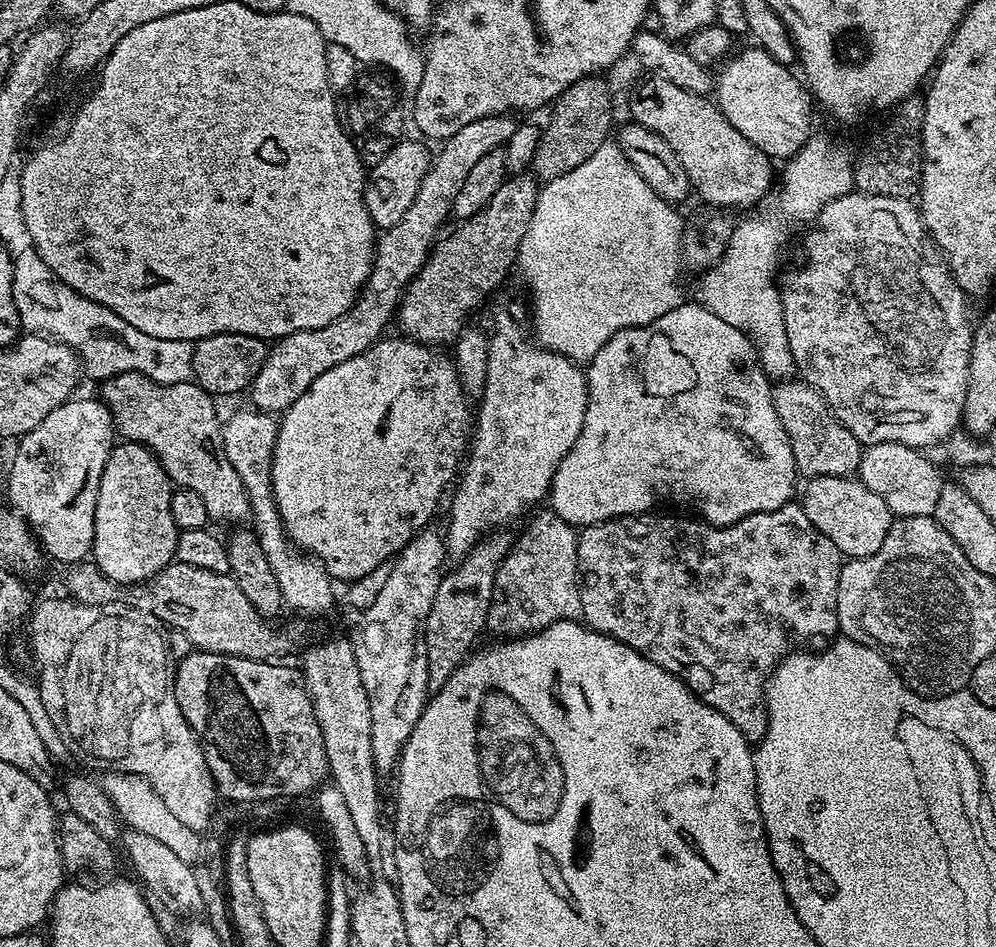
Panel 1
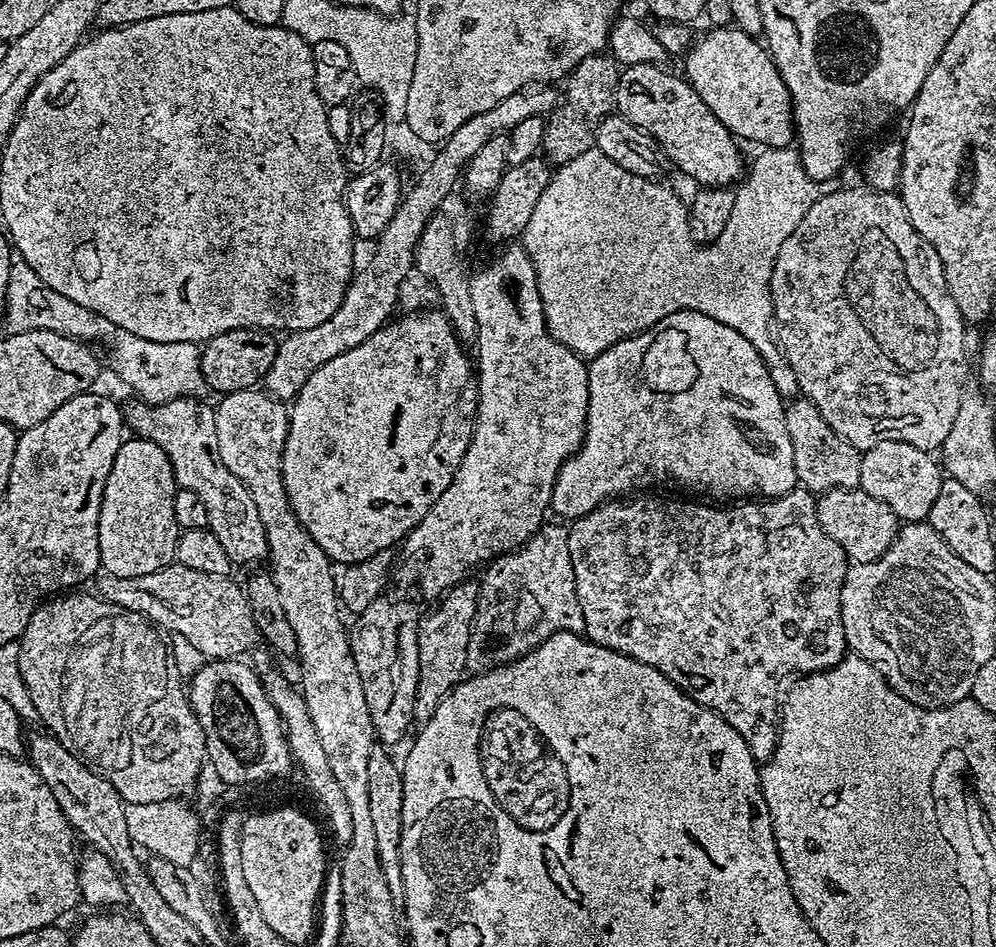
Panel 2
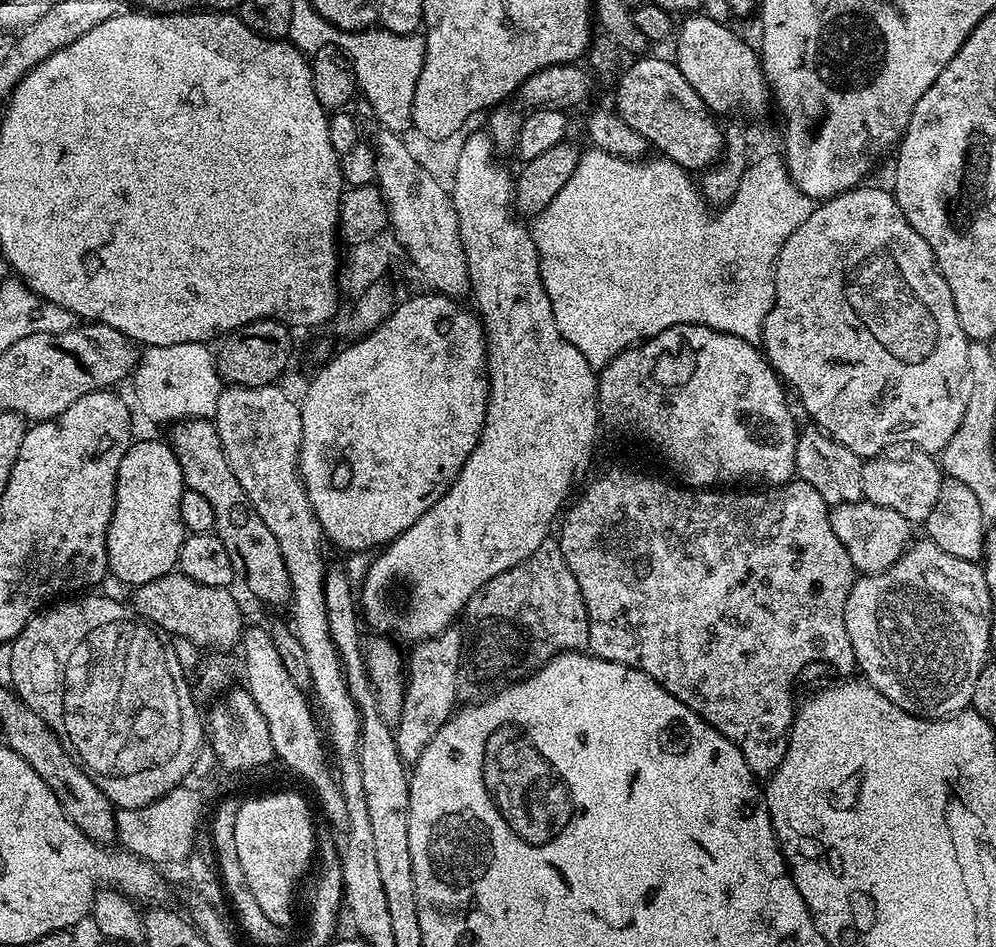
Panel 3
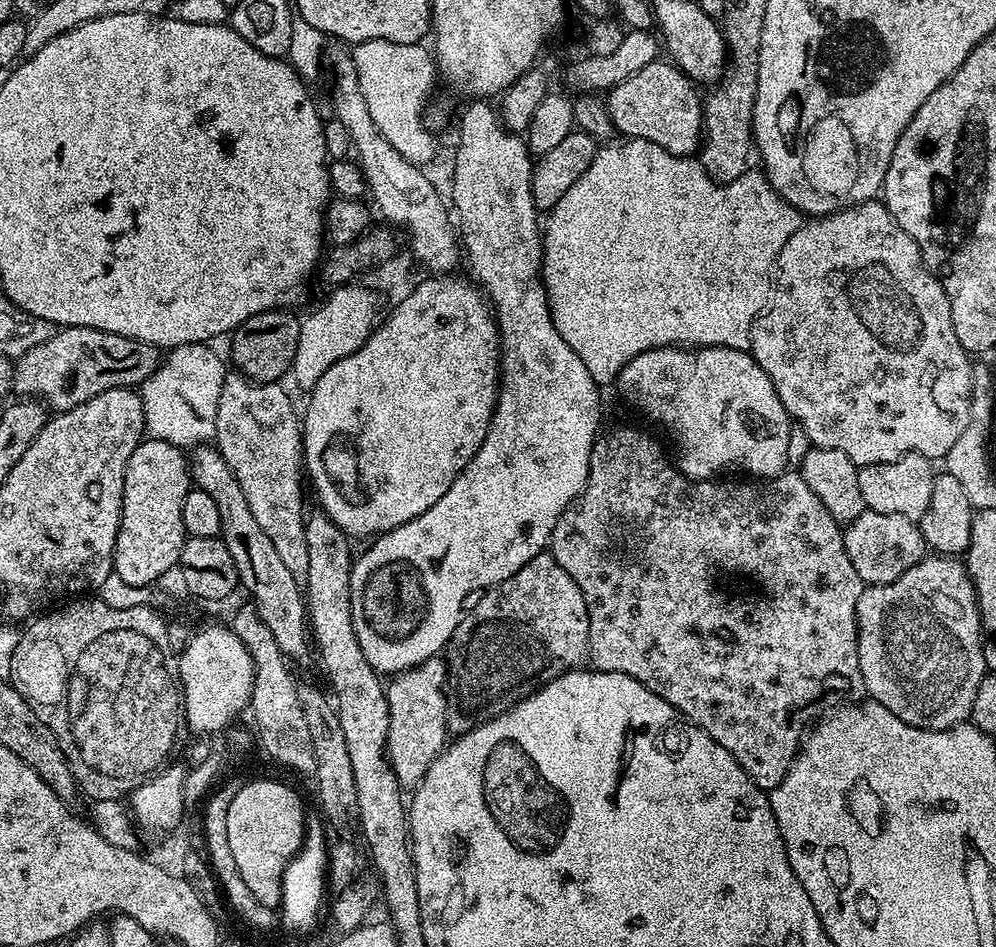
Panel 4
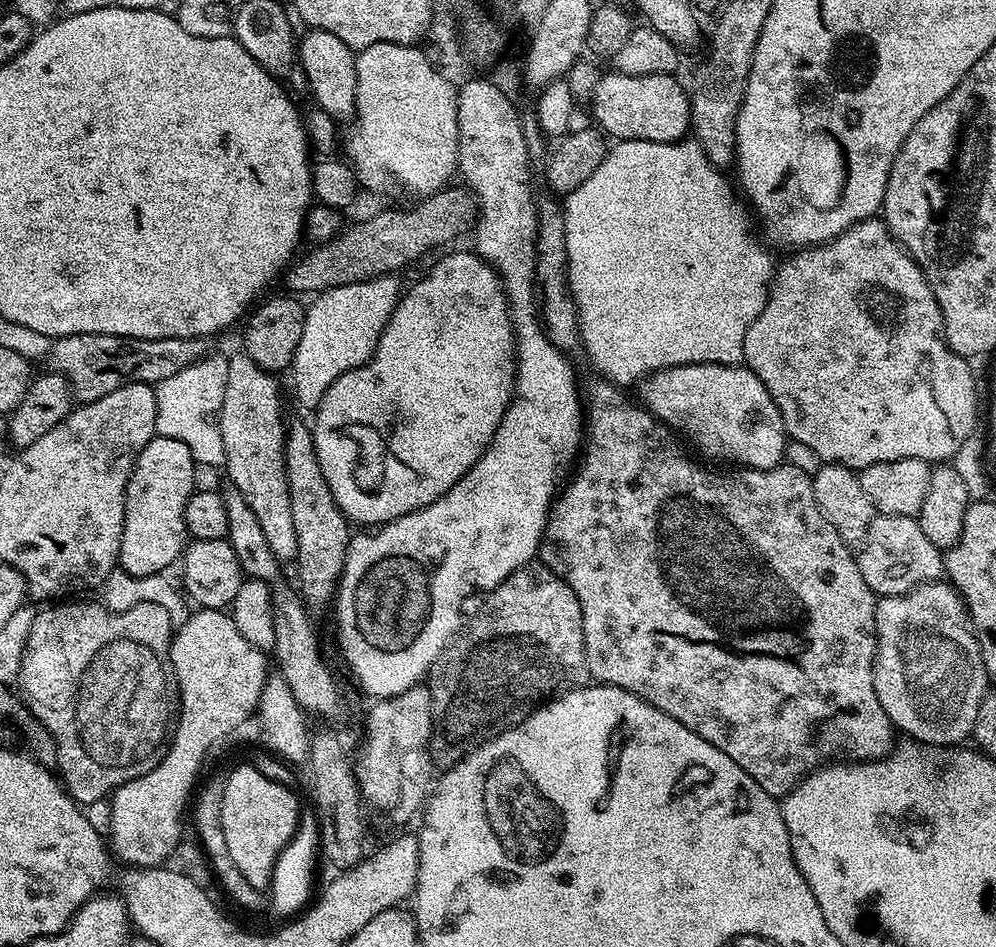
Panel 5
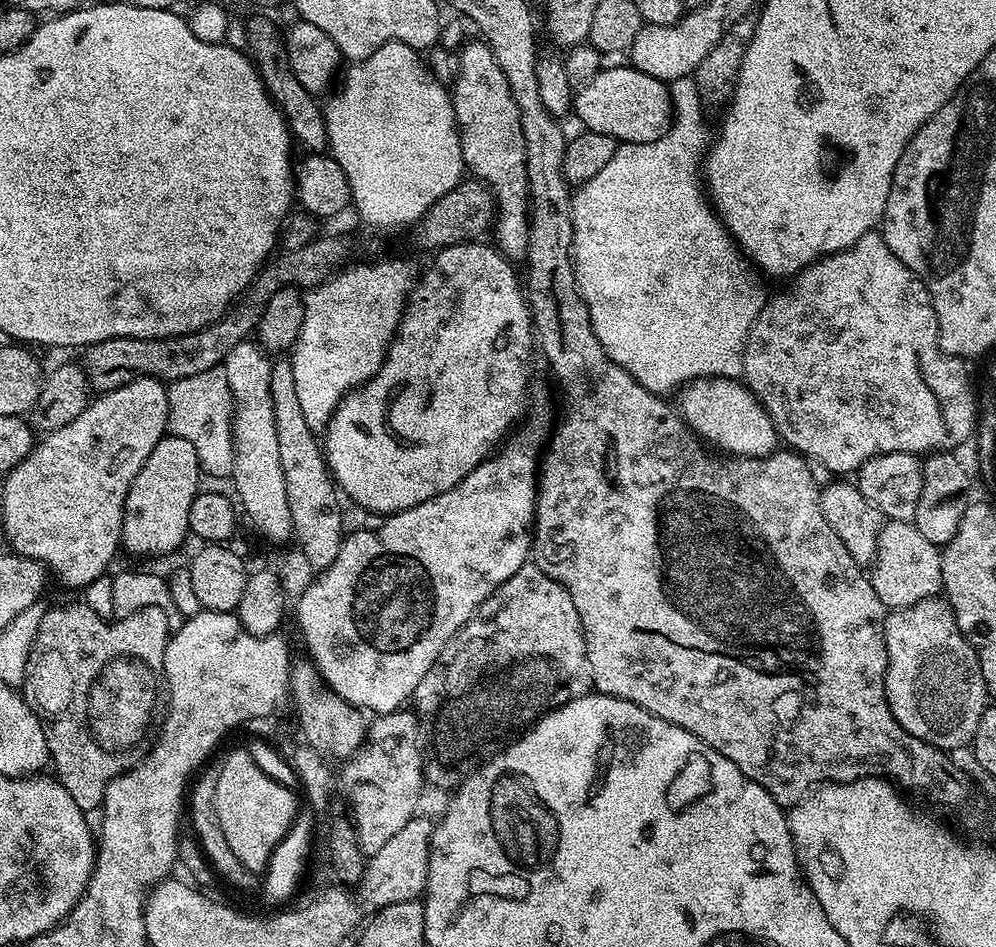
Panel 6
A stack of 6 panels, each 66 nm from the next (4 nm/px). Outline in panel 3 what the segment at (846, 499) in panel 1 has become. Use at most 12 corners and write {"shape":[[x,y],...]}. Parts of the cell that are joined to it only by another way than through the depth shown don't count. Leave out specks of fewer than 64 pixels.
{"shape":[[837,504],[838,542],[860,574],[894,566],[913,539],[898,510]]}

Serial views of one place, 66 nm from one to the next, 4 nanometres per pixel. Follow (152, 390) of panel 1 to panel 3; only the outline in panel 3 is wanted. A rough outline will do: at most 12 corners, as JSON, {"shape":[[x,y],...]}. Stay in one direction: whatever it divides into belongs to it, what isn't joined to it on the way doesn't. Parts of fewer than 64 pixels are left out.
{"shape":[[173,423],[185,489],[214,509],[232,569],[287,605],[282,550],[234,478],[215,423]]}

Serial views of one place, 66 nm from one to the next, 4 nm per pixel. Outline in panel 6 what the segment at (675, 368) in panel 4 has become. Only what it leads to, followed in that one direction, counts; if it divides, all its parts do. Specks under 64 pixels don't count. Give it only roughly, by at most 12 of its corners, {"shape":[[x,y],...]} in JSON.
{"shape":[[701,376],[678,411],[713,449],[768,456],[778,437],[747,384]]}

